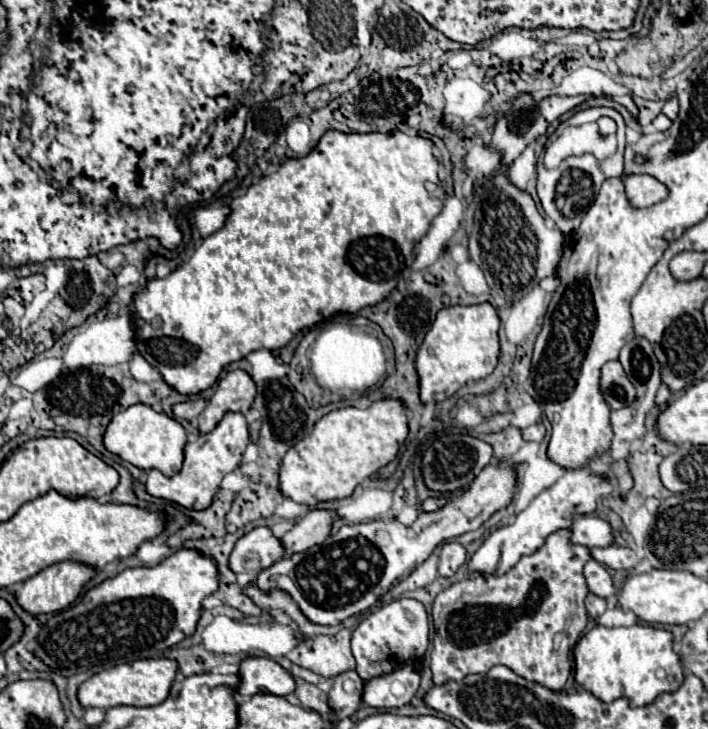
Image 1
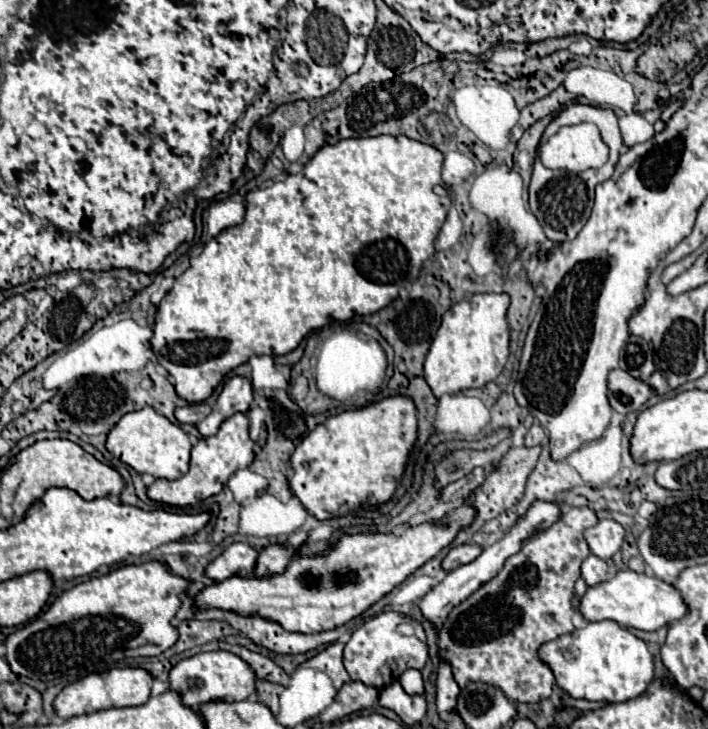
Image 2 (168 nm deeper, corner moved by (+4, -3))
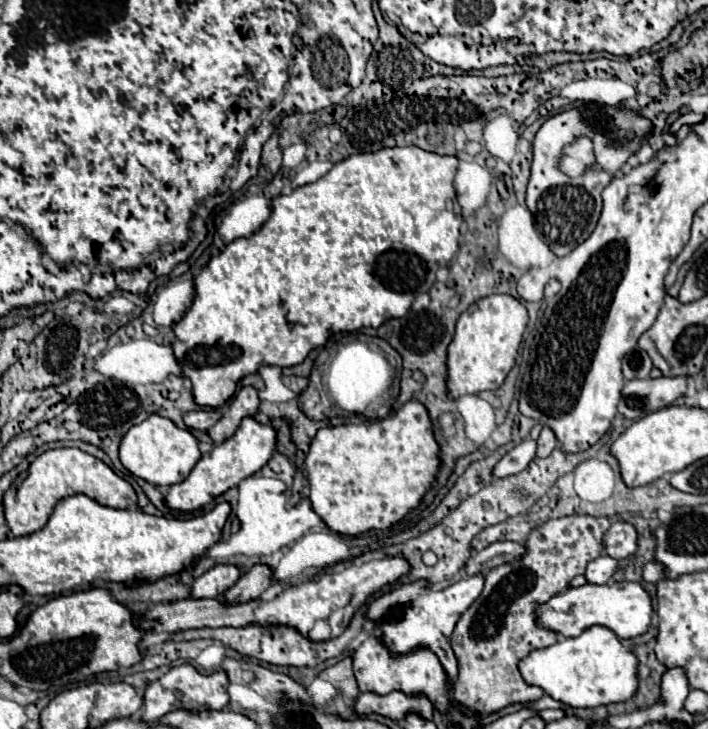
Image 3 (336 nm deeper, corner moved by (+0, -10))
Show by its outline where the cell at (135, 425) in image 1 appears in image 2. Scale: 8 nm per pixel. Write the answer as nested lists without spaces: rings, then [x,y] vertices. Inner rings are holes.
[[[144,407],[134,413],[126,413],[118,425],[108,433],[106,449],[118,457],[122,463],[130,465],[138,473],[148,473],[152,477],[178,479],[188,471],[190,461],[190,441],[188,435],[174,423],[170,423],[164,415],[156,413],[152,407]]]

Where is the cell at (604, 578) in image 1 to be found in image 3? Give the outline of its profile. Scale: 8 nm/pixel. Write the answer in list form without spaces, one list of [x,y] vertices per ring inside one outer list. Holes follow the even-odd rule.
[[[598,556],[596,560],[592,560],[586,566],[586,574],[584,576],[586,576],[586,580],[590,584],[606,584],[612,578],[616,566],[618,566],[618,560],[610,558],[610,556]]]

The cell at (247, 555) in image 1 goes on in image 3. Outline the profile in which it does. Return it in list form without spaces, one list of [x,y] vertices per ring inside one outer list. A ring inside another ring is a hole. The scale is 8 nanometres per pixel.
[[[218,564],[194,580],[190,598],[218,598],[222,592],[234,586],[238,578],[240,578],[240,570],[236,566]]]

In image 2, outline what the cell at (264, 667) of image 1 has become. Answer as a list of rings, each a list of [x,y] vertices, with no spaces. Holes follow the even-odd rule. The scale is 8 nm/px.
[[[228,651],[200,653],[180,661],[170,671],[170,687],[182,695],[184,705],[196,707],[210,701],[244,701],[256,693],[256,677],[250,665]]]

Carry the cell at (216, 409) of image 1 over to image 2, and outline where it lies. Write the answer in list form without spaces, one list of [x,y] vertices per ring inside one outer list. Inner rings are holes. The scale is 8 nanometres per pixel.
[[[230,377],[226,379],[214,407],[212,407],[212,413],[202,421],[198,423],[198,431],[204,435],[204,437],[210,437],[218,431],[220,423],[228,417],[232,417],[234,413],[246,413],[248,407],[252,403],[252,385],[246,377]]]

